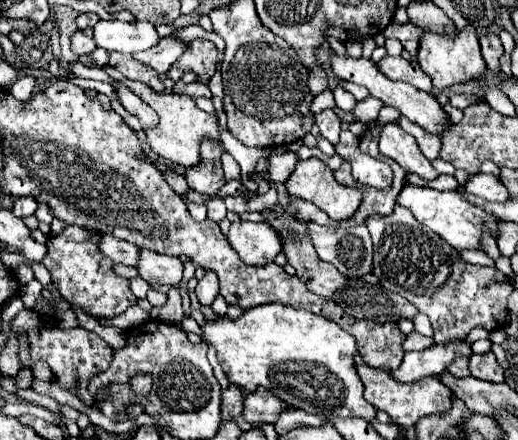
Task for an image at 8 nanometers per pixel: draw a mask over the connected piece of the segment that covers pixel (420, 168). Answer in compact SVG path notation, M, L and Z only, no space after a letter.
M389 123L383 127L381 139L379 139L379 151L391 157L393 161L397 161L407 173L415 173L425 181L431 181L439 175L433 169L431 161L425 159L425 155L421 155L413 135L401 131L397 123Z

